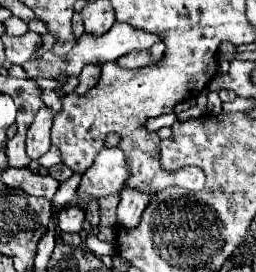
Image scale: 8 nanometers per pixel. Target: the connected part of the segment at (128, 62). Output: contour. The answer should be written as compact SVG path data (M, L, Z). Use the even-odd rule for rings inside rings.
M157 42L149 50L139 50L139 52L131 52L131 54L121 56L117 60L117 64L123 66L123 68L129 68L129 70L135 70L135 68L141 68L141 66L149 66L149 64L153 64L153 62L157 62L161 58L163 50L165 50L163 42Z

